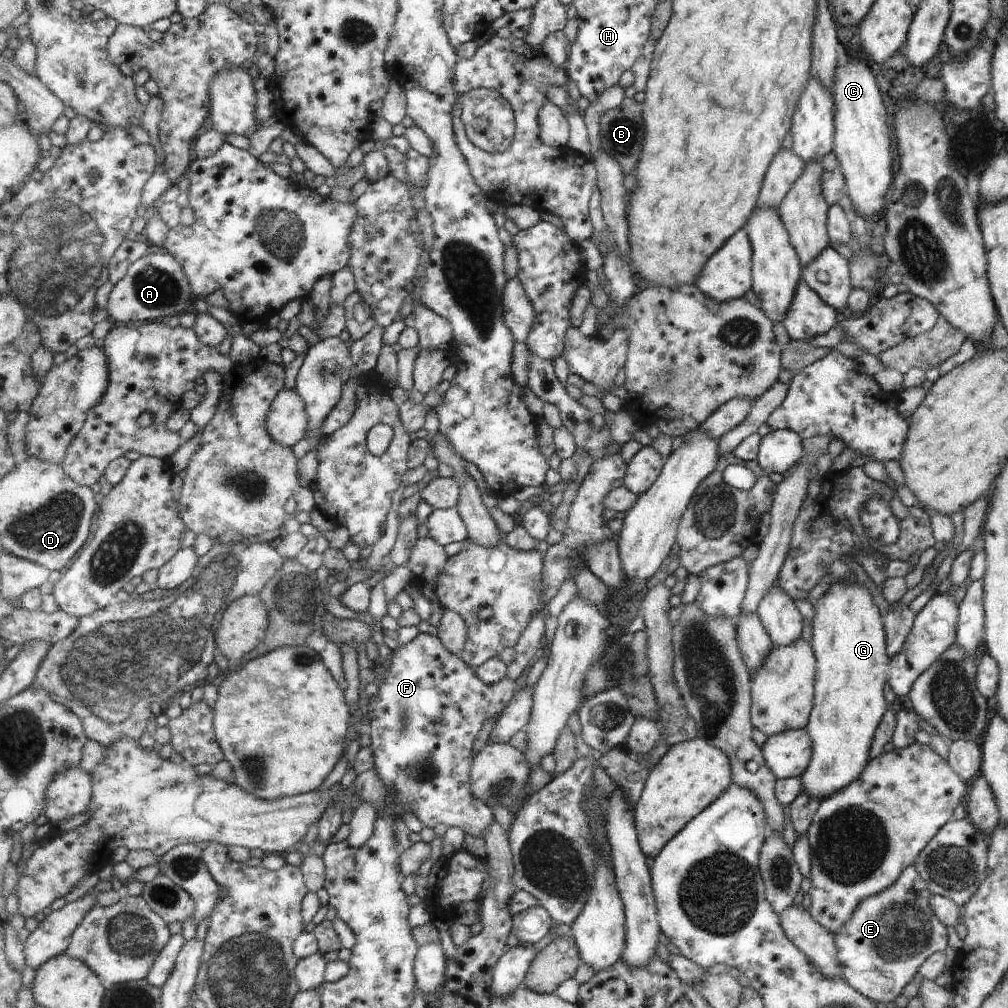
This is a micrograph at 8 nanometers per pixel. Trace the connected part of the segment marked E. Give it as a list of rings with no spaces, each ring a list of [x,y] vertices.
[[[911,864],[899,874],[897,882],[891,888],[885,888],[883,892],[877,892],[871,898],[859,902],[844,930],[832,936],[840,954],[841,978],[855,992],[875,1003],[894,1002],[904,986],[914,978],[921,962],[935,952],[945,951],[947,930],[933,915],[928,904],[929,894],[917,875],[914,864]]]

